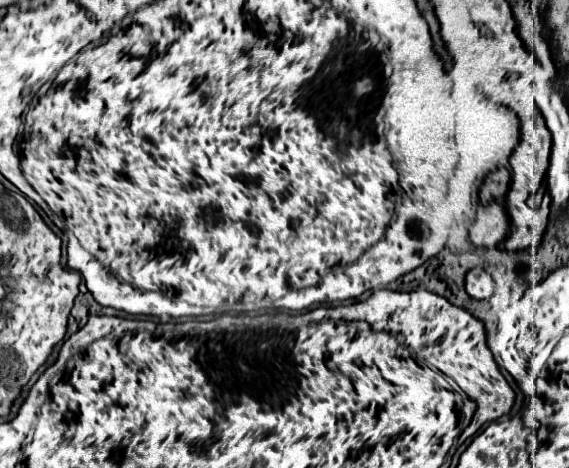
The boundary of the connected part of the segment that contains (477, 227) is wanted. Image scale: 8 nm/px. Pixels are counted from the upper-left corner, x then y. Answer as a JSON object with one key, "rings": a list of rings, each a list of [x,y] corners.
{"rings":[[[504,204],[480,206],[476,220],[468,228],[468,242],[474,246],[494,248],[508,234],[508,220],[504,220]]]}

